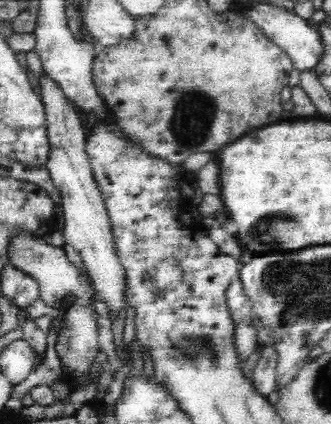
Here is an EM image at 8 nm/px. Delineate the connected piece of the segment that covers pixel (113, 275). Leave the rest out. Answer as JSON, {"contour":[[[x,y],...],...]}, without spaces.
{"contour":[[[47,75],[40,78],[39,82],[41,82],[42,100],[46,112],[46,131],[48,134],[48,143],[50,144],[46,168],[50,173],[50,178],[53,180],[53,185],[55,186],[55,189],[57,189],[57,193],[61,196],[61,206],[64,212],[63,220],[65,221],[63,232],[66,239],[65,242],[79,251],[81,258],[85,261],[85,265],[87,265],[87,269],[89,269],[89,273],[91,273],[93,279],[95,279],[96,291],[106,296],[106,300],[114,306],[110,317],[113,318],[113,314],[116,314],[119,310],[123,309],[126,304],[122,289],[122,268],[121,265],[118,264],[116,254],[114,253],[112,231],[106,206],[101,192],[97,189],[97,186],[93,181],[91,167],[89,167],[89,161],[87,161],[87,156],[84,151],[87,142],[88,128],[84,125],[84,121],[77,110],[65,100],[61,89],[55,82],[48,78]]]}

